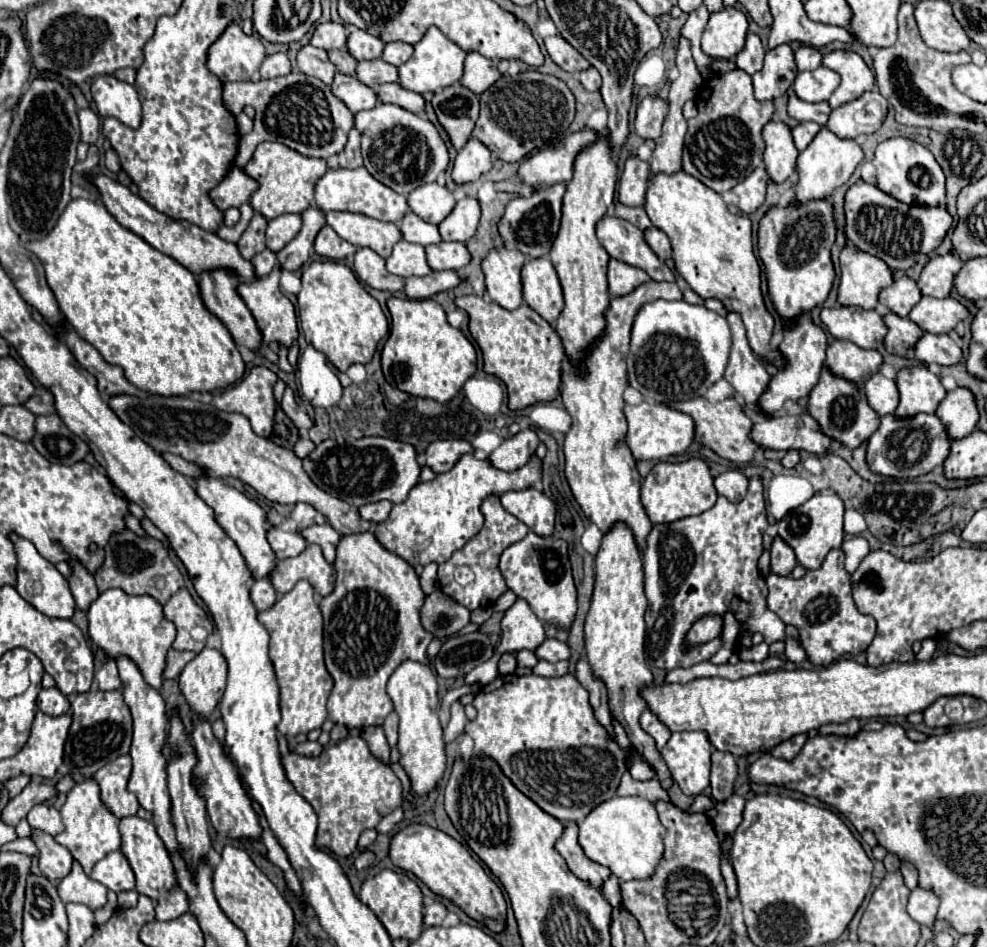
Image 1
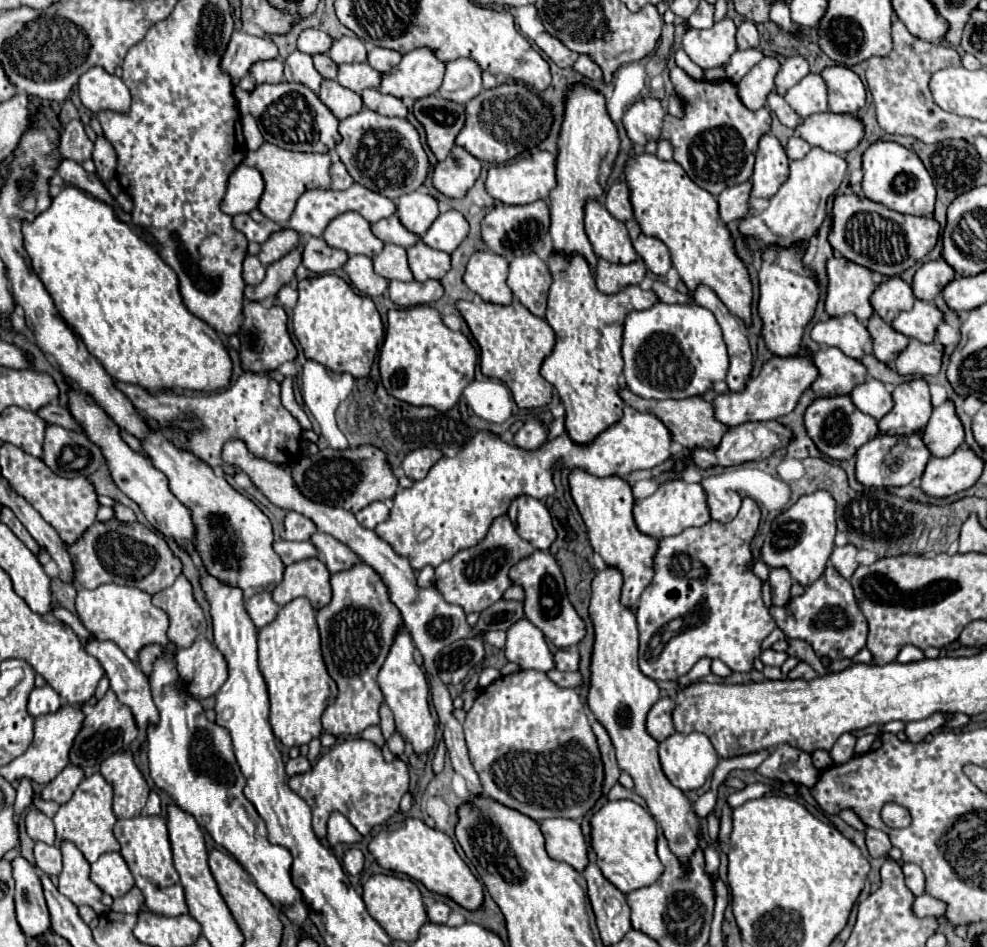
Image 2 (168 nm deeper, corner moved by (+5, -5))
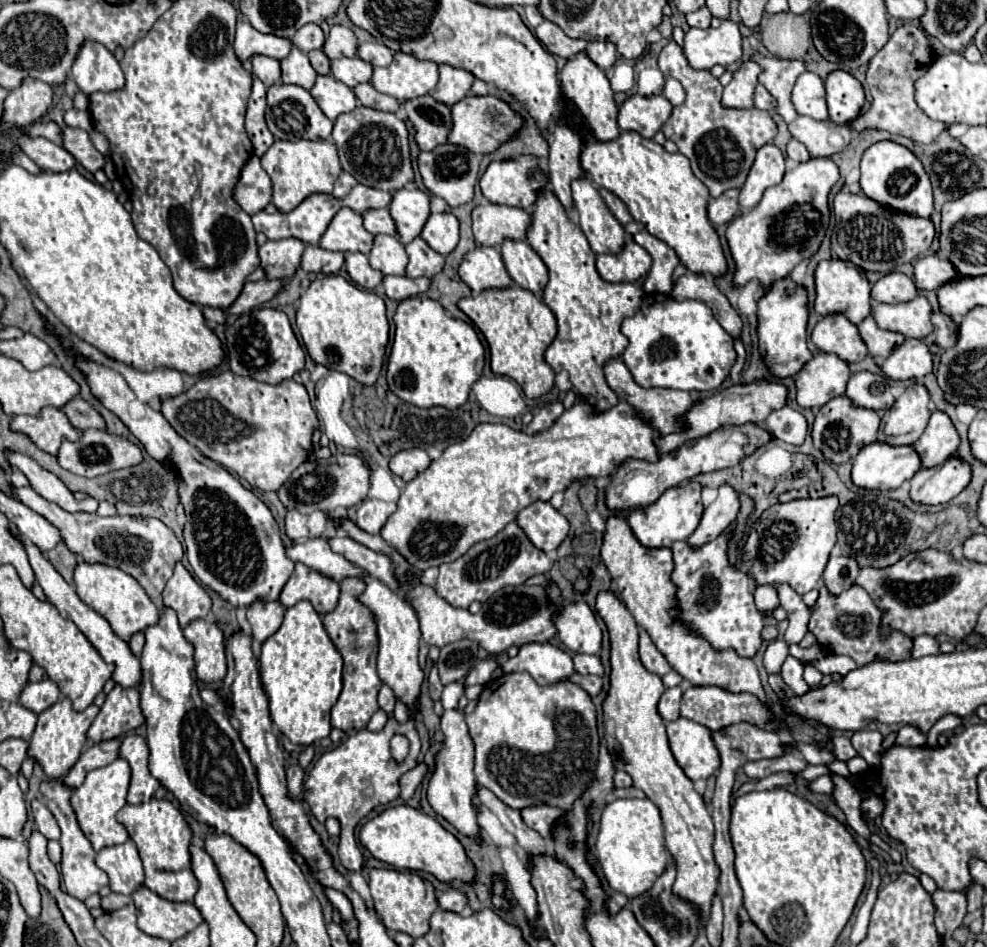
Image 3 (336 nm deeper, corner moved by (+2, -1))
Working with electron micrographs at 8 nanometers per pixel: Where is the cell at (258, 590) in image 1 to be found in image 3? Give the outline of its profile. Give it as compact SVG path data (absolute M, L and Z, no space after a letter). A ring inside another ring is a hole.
M257 601L247 609L247 621L255 641L265 643L281 627L285 607L279 601Z

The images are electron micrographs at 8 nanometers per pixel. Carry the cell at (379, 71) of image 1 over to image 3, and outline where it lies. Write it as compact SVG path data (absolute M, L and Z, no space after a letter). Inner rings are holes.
M341 57L331 61L331 73L337 81L345 83L347 87L355 87L359 83L367 83L371 81L371 73L373 67L365 61L361 61L359 57Z

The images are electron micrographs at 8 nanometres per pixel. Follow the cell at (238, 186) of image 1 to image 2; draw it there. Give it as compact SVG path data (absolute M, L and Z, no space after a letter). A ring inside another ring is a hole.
M240 163L228 179L228 189L220 203L220 209L226 215L250 213L252 209L256 209L262 191L264 191L262 175L254 167Z

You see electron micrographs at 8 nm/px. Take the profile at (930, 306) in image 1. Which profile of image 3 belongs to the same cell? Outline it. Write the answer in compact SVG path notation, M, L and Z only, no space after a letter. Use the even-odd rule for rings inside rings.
M915 297L907 303L879 303L873 307L873 317L879 329L895 331L905 337L923 339L933 331L931 305L925 297Z

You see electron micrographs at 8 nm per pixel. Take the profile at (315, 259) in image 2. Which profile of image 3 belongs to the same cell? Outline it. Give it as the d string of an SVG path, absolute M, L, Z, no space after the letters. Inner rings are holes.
M307 245L303 251L301 269L307 273L321 273L321 275L335 275L343 267L343 253L327 251L317 245Z

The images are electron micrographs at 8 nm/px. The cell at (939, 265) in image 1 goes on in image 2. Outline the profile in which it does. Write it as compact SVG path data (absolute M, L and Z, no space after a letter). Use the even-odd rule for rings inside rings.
M928 261L924 263L912 281L912 291L916 295L916 299L922 301L932 301L952 279L954 279L954 269L944 261Z

